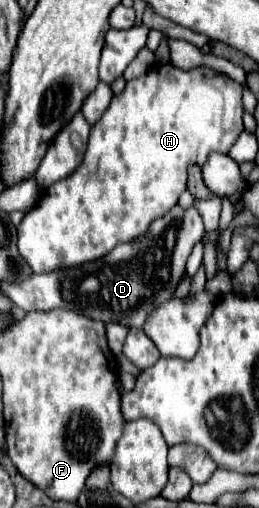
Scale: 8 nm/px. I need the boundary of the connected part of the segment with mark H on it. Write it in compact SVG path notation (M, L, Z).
M163 64L127 82L123 94L111 100L107 112L91 128L83 164L69 178L49 186L37 206L25 212L17 226L17 250L35 274L45 274L55 268L73 268L89 260L99 260L117 244L141 236L153 220L177 204L179 194L187 188L189 162L203 164L209 152L227 154L243 132L241 116L241 84L205 66L185 72L171 64Z

